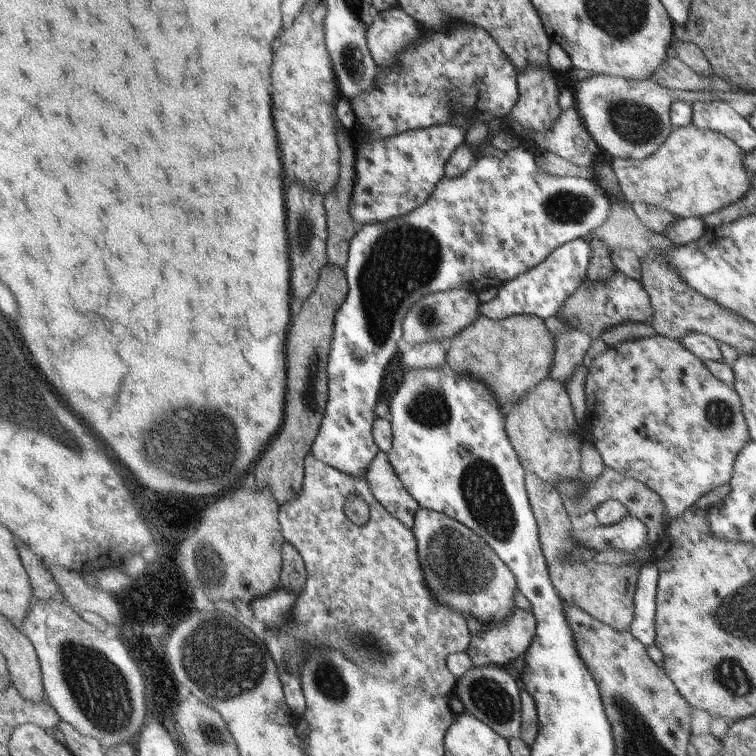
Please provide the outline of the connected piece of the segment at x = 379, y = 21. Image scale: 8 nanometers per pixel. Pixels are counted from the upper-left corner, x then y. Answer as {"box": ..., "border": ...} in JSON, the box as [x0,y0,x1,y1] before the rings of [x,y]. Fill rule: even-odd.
{"box":[365,6,426,67],"border":[[[398,6],[377,12],[366,28],[365,41],[378,67],[392,66],[399,60],[400,50],[416,38],[422,39],[426,30]]]}

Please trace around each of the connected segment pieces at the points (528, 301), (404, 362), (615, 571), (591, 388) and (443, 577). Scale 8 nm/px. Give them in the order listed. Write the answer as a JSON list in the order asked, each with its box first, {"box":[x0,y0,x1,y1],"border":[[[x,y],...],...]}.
[{"box":[481,239,590,321],"border":[[[574,239],[563,244],[550,254],[548,259],[537,264],[532,270],[517,276],[516,279],[509,280],[508,283],[501,284],[496,299],[481,303],[481,317],[485,316],[490,320],[499,321],[514,315],[526,315],[538,317],[544,321],[550,316],[557,316],[563,302],[581,286],[589,260],[590,246],[583,239]]]},{"box":[398,341,448,372],"border":[[[403,341],[398,343],[400,366],[404,372],[417,369],[444,369],[448,363],[448,350],[446,343],[436,341],[425,345],[408,345]]]},{"box":[525,473,644,631],"border":[[[534,473],[525,475],[525,487],[528,489],[529,503],[532,505],[533,515],[537,519],[537,527],[540,529],[541,549],[545,553],[545,559],[548,564],[549,575],[552,577],[554,588],[560,594],[562,600],[565,600],[566,602],[569,602],[570,604],[573,604],[578,608],[584,609],[587,613],[590,613],[590,616],[597,618],[604,624],[610,625],[611,627],[614,627],[619,631],[630,631],[630,624],[632,624],[632,620],[634,620],[634,594],[636,594],[636,583],[638,582],[639,572],[644,565],[641,565],[640,567],[618,567],[617,565],[607,565],[596,562],[569,562],[569,559],[567,557],[569,551],[575,550],[577,546],[580,546],[580,544],[578,544],[577,540],[573,537],[574,528],[572,527],[572,523],[570,523],[568,509],[565,507],[565,503],[564,500],[562,500],[562,496],[557,491],[557,489],[554,488],[554,486],[548,484],[546,481],[543,481],[541,477],[536,476]]]},{"box":[585,335,752,526],"border":[[[656,335],[645,339],[636,339],[627,343],[608,346],[608,349],[601,355],[596,357],[590,369],[588,370],[586,382],[586,398],[588,403],[588,414],[585,420],[592,429],[594,437],[594,446],[602,457],[603,464],[606,467],[623,473],[627,477],[636,479],[642,484],[649,486],[654,492],[657,492],[665,502],[667,508],[667,520],[665,525],[669,526],[669,522],[683,514],[688,508],[694,506],[695,502],[704,494],[708,494],[710,490],[718,488],[723,484],[730,484],[733,478],[733,467],[739,453],[752,440],[748,433],[746,416],[743,415],[743,404],[736,389],[731,385],[727,385],[723,380],[716,378],[708,367],[703,363],[703,359],[695,353],[686,349],[680,341],[670,340],[668,337]]]},{"box":[412,509,522,628],"border":[[[420,509],[417,511],[412,531],[417,539],[417,552],[425,575],[425,584],[432,589],[438,603],[447,605],[463,617],[476,619],[483,628],[488,625],[502,625],[513,616],[513,611],[518,610],[518,604],[522,604],[522,591],[515,572],[473,529],[445,513]]]}]

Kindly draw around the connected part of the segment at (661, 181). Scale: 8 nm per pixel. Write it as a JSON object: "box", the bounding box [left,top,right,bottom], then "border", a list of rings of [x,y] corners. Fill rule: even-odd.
{"box":[610,122,753,217],"border":[[[693,122],[675,127],[658,150],[644,160],[613,159],[610,164],[625,200],[663,207],[679,217],[703,217],[743,199],[753,177],[743,169],[744,150],[718,131],[698,128]]]}

